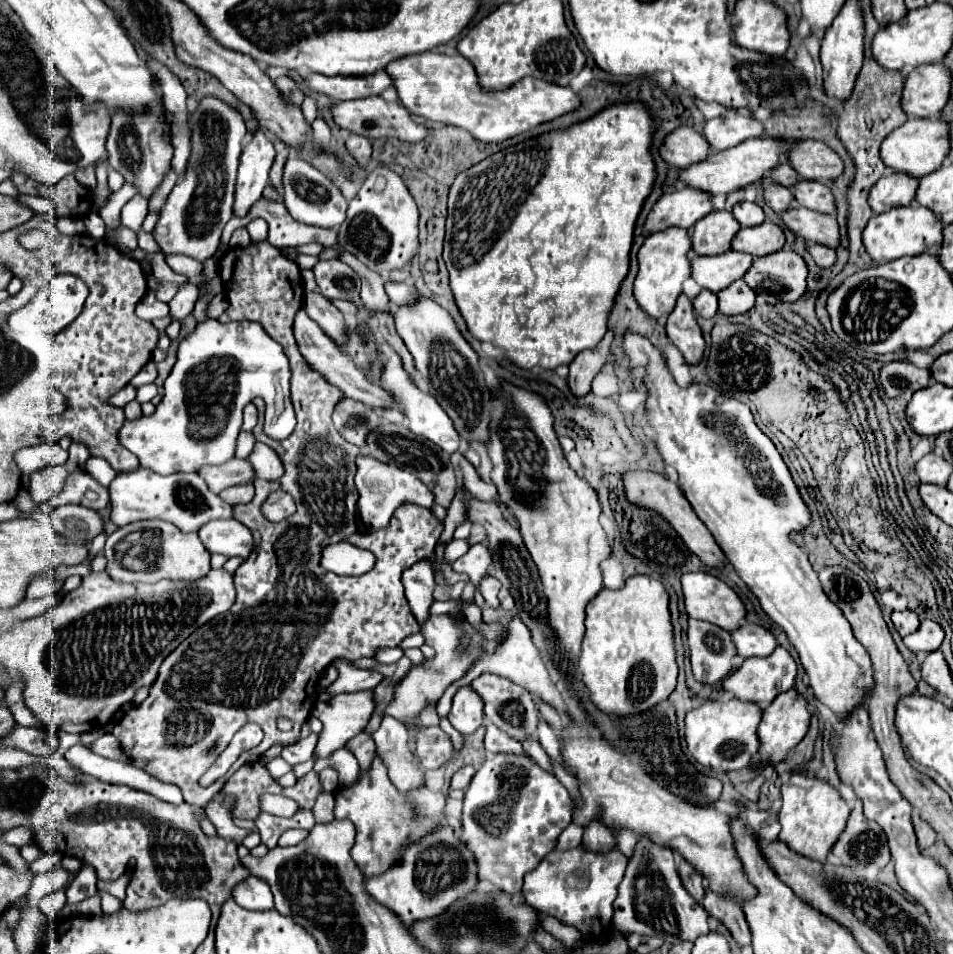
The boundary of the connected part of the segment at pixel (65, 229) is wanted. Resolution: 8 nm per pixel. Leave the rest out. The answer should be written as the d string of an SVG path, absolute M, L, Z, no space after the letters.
M59 219L57 227L65 235L81 235L81 233L85 233L83 219Z

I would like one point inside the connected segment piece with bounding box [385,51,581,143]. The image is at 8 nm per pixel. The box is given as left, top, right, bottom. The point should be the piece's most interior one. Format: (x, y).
(440, 88)

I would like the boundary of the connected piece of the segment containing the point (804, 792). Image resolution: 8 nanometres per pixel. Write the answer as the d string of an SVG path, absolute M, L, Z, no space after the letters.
M797 771L791 775L791 779L781 789L783 795L783 807L779 811L779 823L781 823L781 835L779 839L789 843L797 853L817 859L825 863L829 855L829 847L837 841L837 835L845 829L851 805L839 795L839 791L817 777L807 777L805 771Z

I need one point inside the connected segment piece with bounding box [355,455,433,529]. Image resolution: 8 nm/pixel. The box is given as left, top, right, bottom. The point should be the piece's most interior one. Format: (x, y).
(382, 488)

